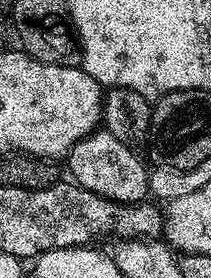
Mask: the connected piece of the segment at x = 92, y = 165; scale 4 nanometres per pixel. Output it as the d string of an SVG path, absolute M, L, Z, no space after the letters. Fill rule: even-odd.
M97 130L70 149L66 163L72 171L71 179L86 190L119 204L139 204L149 195L149 169L144 168L145 161L140 161L132 152L135 151L129 145L118 142L114 134Z

